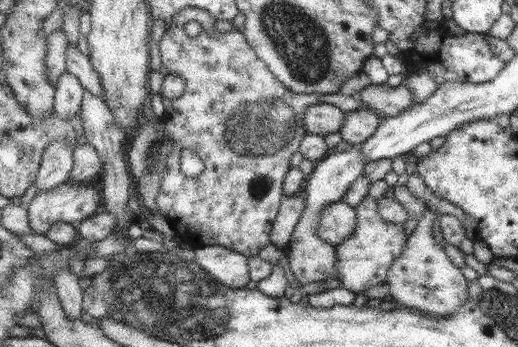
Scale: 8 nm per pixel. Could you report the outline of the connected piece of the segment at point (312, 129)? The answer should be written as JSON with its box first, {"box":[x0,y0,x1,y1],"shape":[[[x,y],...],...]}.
{"box":[301,103,344,137],"shape":[[[318,103],[306,106],[301,118],[306,134],[323,137],[341,129],[344,112],[332,104]]]}

